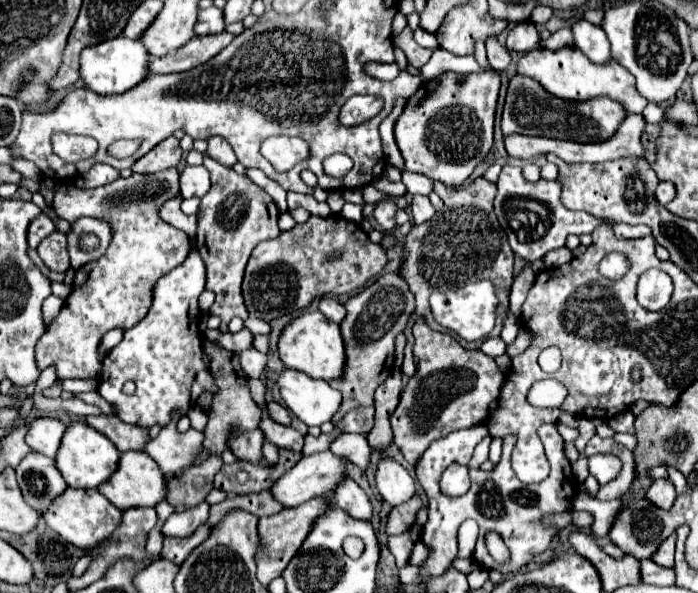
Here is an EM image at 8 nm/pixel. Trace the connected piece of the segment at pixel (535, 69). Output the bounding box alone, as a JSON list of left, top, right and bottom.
[518,45,648,113]

